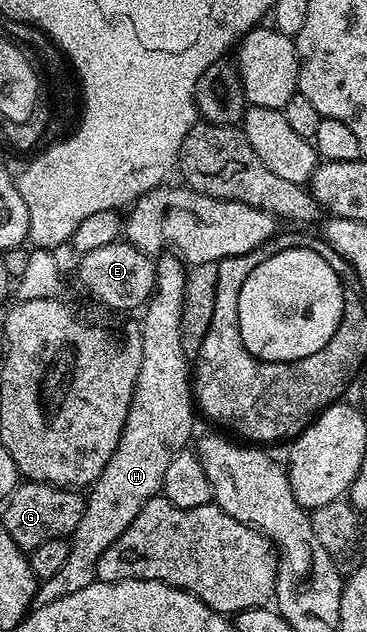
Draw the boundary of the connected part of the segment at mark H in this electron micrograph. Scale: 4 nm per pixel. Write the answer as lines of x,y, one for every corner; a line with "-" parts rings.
173,253
162,254
155,266
153,293
143,308
145,316
139,328
141,369
119,445
111,461
107,461
103,473
91,484
83,517
79,517
79,525
75,525
73,534
68,536
67,561
60,567
59,573
40,580
37,592
33,594
33,607
51,605
51,601
59,601
59,597
71,597
71,593
79,593
79,589
87,589
87,585
98,582
99,557
103,557
103,553
107,553
107,549
123,537
123,529
139,517
139,509
161,495
167,465
171,465
172,459
186,450
194,438
195,399
191,394
191,363
185,358
183,345
179,342
187,267

